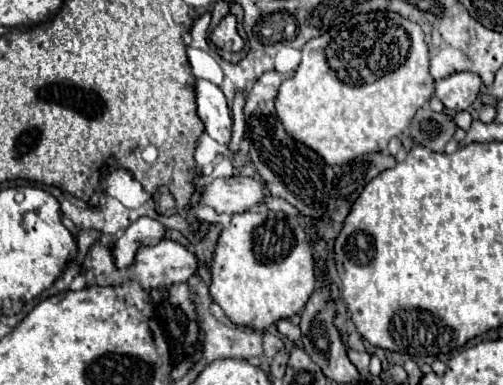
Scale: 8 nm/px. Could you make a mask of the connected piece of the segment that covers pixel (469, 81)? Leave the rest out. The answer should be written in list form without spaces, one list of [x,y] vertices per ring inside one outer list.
[[[456,72],[436,82],[436,96],[448,110],[468,110],[480,94],[482,78],[474,72]]]

